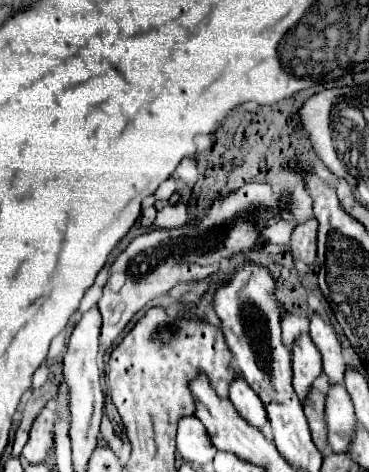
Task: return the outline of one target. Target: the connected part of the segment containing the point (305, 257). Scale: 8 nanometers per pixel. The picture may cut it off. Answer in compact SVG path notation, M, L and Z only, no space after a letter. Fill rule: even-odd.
M310 217L306 223L302 223L294 229L292 239L290 239L292 251L306 265L312 265L316 259L316 237L318 237L316 233L318 233L318 221L314 217Z

